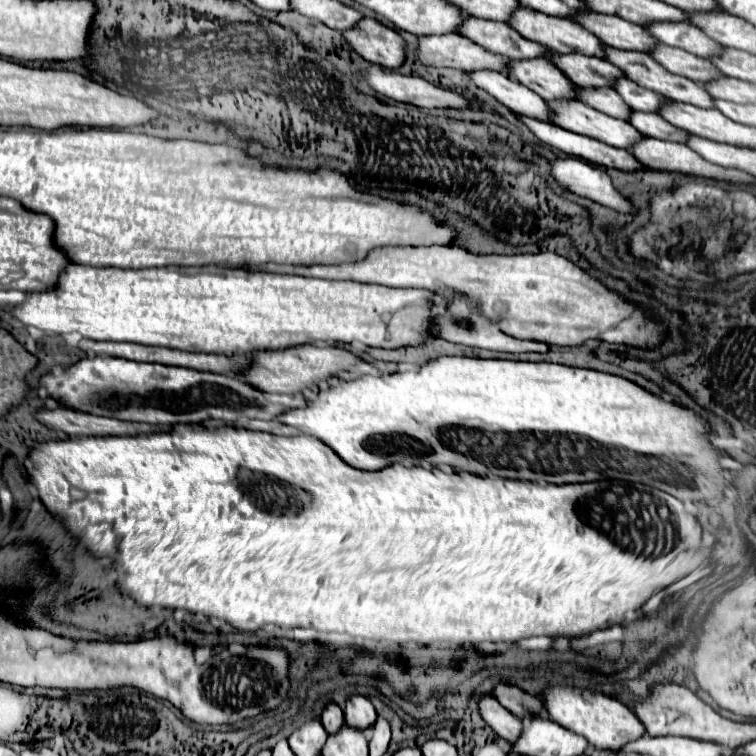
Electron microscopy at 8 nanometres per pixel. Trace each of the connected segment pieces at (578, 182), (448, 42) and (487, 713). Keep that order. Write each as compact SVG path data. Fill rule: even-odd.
M557 158L551 164L551 176L565 190L589 198L601 206L613 208L617 212L633 212L629 200L625 200L611 184L611 178L605 170L591 166L579 158Z
M431 34L417 38L415 56L425 66L447 66L463 72L471 70L507 70L507 58L491 54L459 34Z
M483 696L477 706L481 718L489 724L489 728L493 728L493 732L497 732L501 738L507 738L509 742L515 742L515 738L521 734L523 728L523 722L519 718L515 718L509 710L505 710L493 696Z

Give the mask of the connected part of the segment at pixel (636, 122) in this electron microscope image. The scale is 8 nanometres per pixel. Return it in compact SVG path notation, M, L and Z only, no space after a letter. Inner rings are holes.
M631 112L629 114L629 124L643 136L653 136L659 140L673 140L673 142L683 142L685 140L685 130L673 128L669 122L661 120L661 116L651 114L651 112Z

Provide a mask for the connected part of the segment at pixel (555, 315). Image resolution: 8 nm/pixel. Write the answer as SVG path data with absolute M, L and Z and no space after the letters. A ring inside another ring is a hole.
M381 246L357 262L331 266L259 264L229 266L249 272L297 274L327 280L371 282L389 288L421 288L443 296L445 306L435 306L429 332L437 338L471 346L501 350L495 330L521 340L539 340L557 346L577 346L589 338L629 346L657 346L663 338L659 322L647 320L641 308L627 304L601 282L553 252L521 256L477 256L457 246Z

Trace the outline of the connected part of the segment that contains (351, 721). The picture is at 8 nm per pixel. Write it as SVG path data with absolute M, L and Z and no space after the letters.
M349 694L345 708L343 708L343 714L345 714L345 724L361 728L361 730L371 728L377 718L373 704L361 694Z

